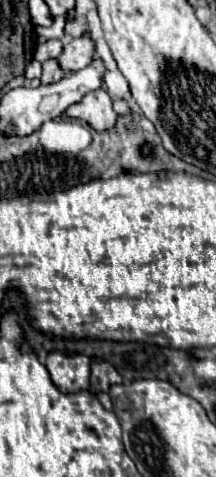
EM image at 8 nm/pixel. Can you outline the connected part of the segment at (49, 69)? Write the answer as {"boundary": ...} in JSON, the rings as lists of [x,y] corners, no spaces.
{"boundary":[[[47,60],[43,62],[43,76],[41,76],[41,84],[53,84],[59,82],[63,78],[63,70],[59,68],[57,60]]]}

